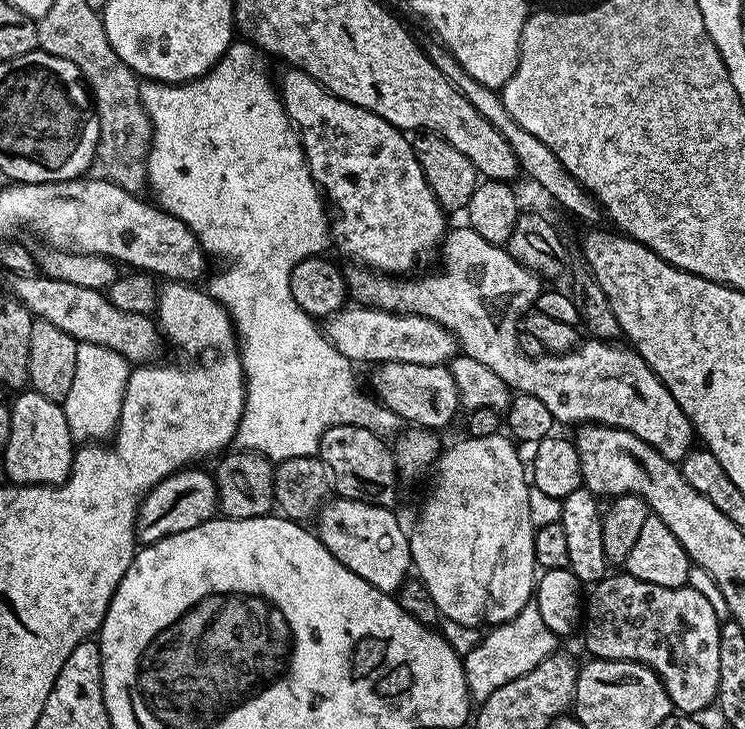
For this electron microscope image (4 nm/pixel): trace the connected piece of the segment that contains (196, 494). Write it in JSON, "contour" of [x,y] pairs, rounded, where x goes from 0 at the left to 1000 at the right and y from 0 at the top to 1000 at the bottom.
{"contour":[[[248,639],[240,647],[231,647],[217,656],[188,689],[183,702],[183,738],[189,748],[205,746],[228,733],[244,733],[244,727],[260,727],[260,722],[271,722],[278,713],[286,712],[293,702],[293,680],[290,654],[283,646],[272,647],[268,639]]]}

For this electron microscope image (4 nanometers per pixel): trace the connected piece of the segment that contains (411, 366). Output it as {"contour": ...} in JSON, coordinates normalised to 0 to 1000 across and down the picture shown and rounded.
{"contour":[[[518,497],[503,501],[501,510],[505,510],[499,516],[499,532],[505,536],[503,547],[529,568],[538,571],[549,583],[592,590],[591,587],[599,586],[611,573],[612,565],[619,564],[615,529],[607,517],[605,503],[593,499],[561,502],[561,497]]]}

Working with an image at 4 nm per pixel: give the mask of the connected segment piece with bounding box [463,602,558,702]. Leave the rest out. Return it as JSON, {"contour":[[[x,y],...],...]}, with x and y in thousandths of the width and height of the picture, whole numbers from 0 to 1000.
{"contour":[[[710,826],[695,844],[677,856],[654,863],[655,867],[621,901],[623,923],[628,937],[628,952],[635,962],[648,963],[668,947],[668,941],[679,941],[690,936],[690,930],[701,930],[701,925],[711,925],[722,908],[732,905],[749,889],[749,874],[728,850],[728,844],[718,827]]]}

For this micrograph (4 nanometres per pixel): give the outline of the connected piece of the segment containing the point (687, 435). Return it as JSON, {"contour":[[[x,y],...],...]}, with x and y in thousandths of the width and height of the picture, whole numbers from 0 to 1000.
{"contour":[[[619,310],[597,322],[589,342],[591,369],[574,373],[557,384],[553,376],[511,376],[487,365],[472,365],[464,373],[464,401],[479,418],[511,422],[534,431],[556,431],[588,442],[605,455],[616,481],[621,487],[647,497],[679,524],[683,534],[697,540],[711,540],[722,546],[738,562],[742,578],[766,584],[812,582],[851,594],[862,606],[878,612],[889,628],[903,634],[917,632],[918,624],[932,613],[932,588],[921,573],[915,557],[894,535],[894,529],[872,508],[872,502],[854,481],[816,483],[811,469],[774,471],[773,476],[750,486],[732,486],[723,491],[698,481],[697,471],[687,466],[687,454],[695,450],[695,440],[718,418],[728,399],[726,380],[693,358],[681,339],[659,335],[634,313]]]}

